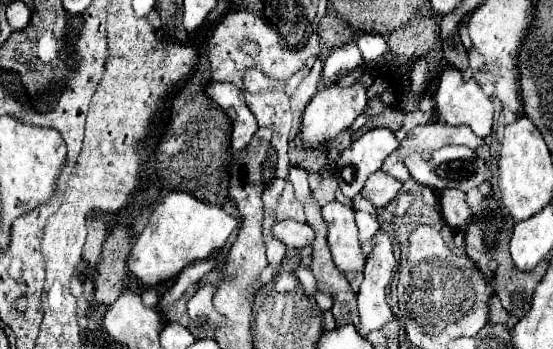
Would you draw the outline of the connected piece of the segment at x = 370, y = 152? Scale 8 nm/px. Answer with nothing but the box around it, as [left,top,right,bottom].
[338,127,400,199]

